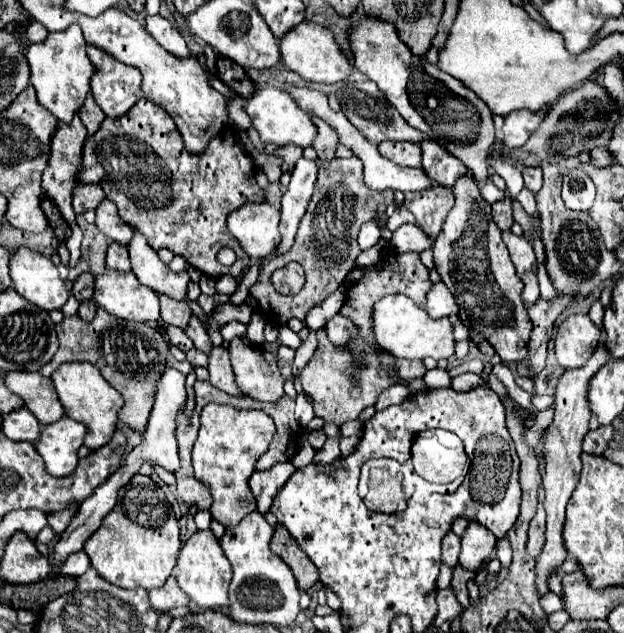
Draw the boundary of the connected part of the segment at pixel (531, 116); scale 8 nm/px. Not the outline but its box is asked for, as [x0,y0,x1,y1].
[503,106,549,148]

